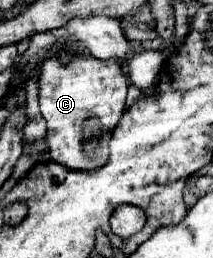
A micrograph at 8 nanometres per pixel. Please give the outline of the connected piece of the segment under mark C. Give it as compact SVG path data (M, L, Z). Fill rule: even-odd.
M62 53L54 59L48 59L42 65L42 77L38 85L40 85L40 111L48 127L46 145L50 159L74 171L102 167L104 155L90 157L84 151L82 123L86 119L96 117L100 121L102 135L108 135L118 125L118 119L126 109L126 89L128 89L120 63L114 63L112 59L102 61L94 57L82 61L80 53Z

